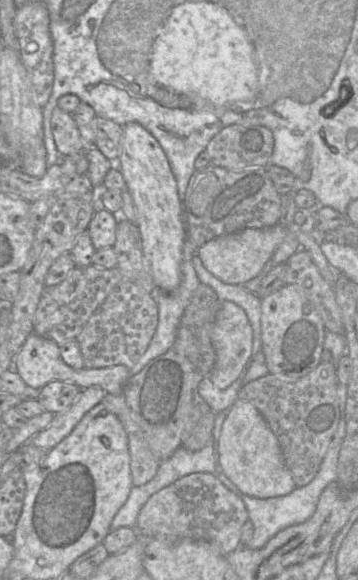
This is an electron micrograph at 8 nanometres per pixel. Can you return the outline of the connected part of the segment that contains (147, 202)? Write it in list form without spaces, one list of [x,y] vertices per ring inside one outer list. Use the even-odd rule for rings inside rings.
[[[130,122],[122,126],[120,155],[113,162],[113,168],[122,173],[126,190],[133,199],[143,257],[149,265],[155,286],[163,292],[172,292],[181,282],[185,231],[177,183],[169,161],[157,139],[141,124]]]

